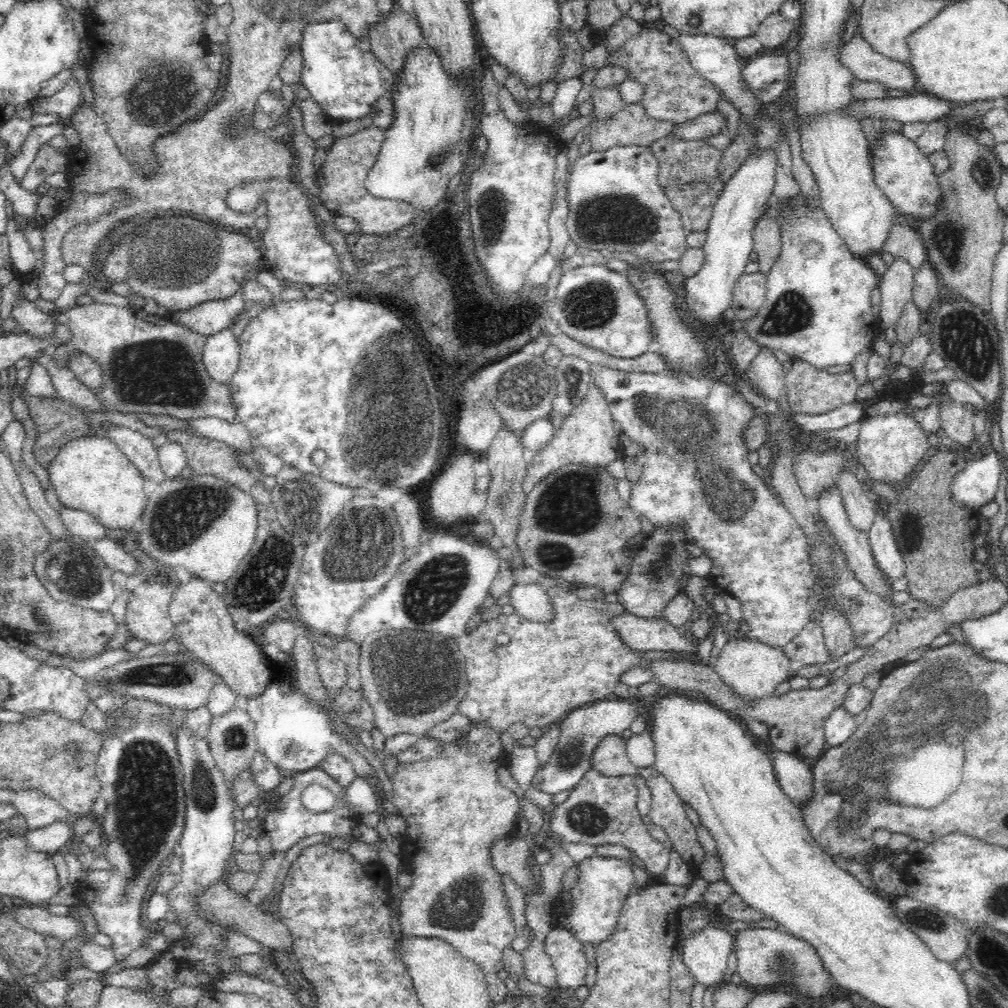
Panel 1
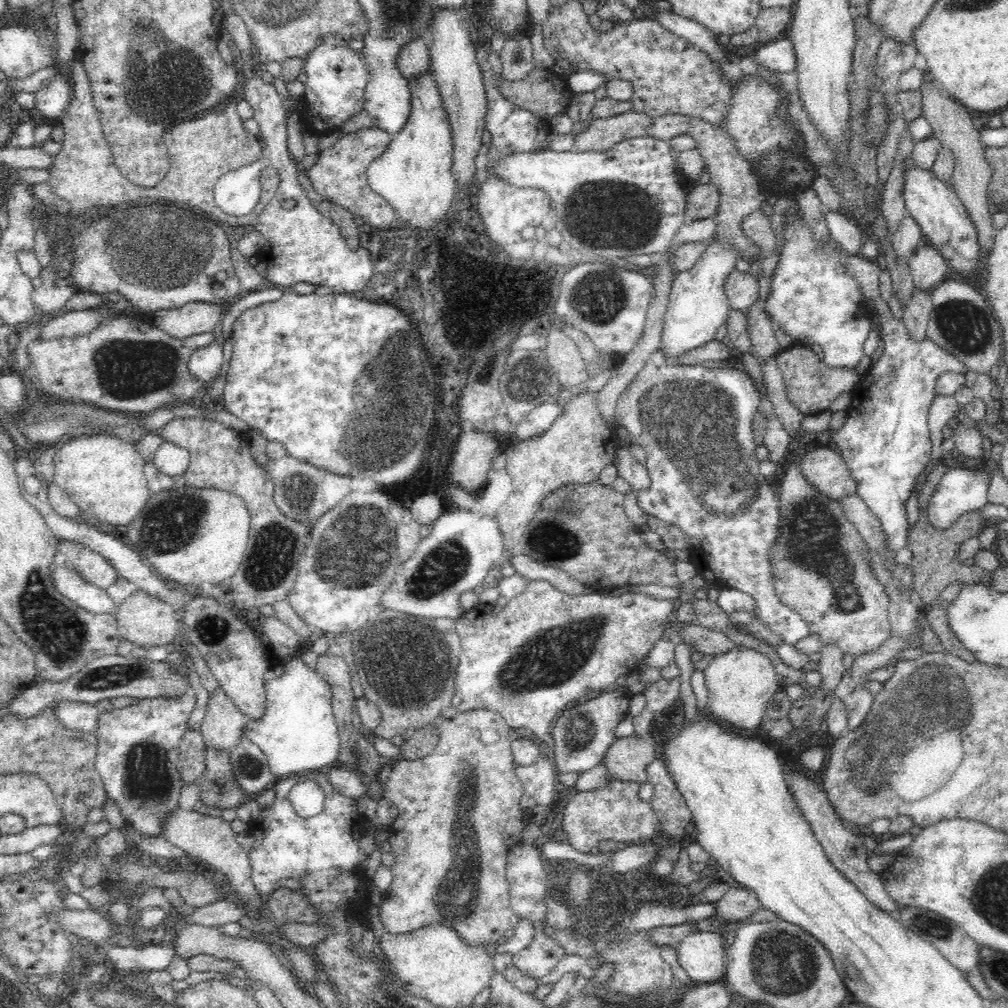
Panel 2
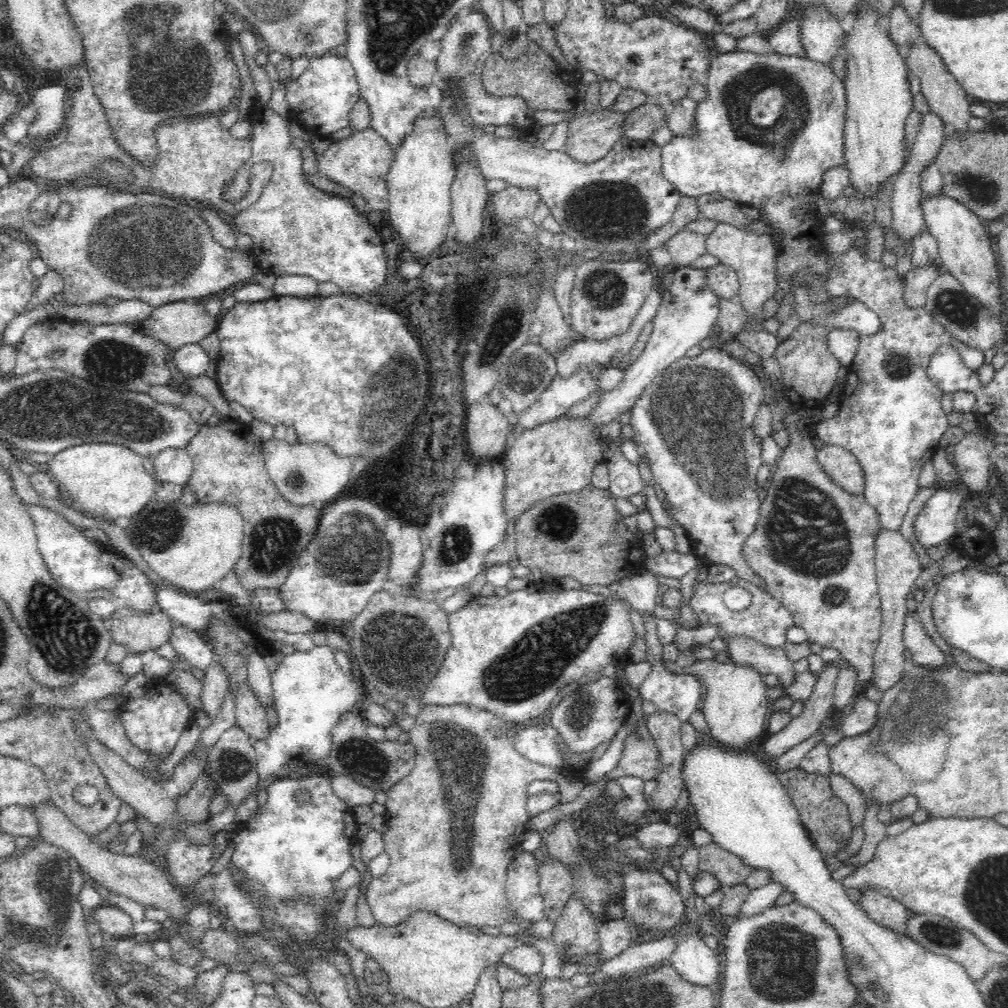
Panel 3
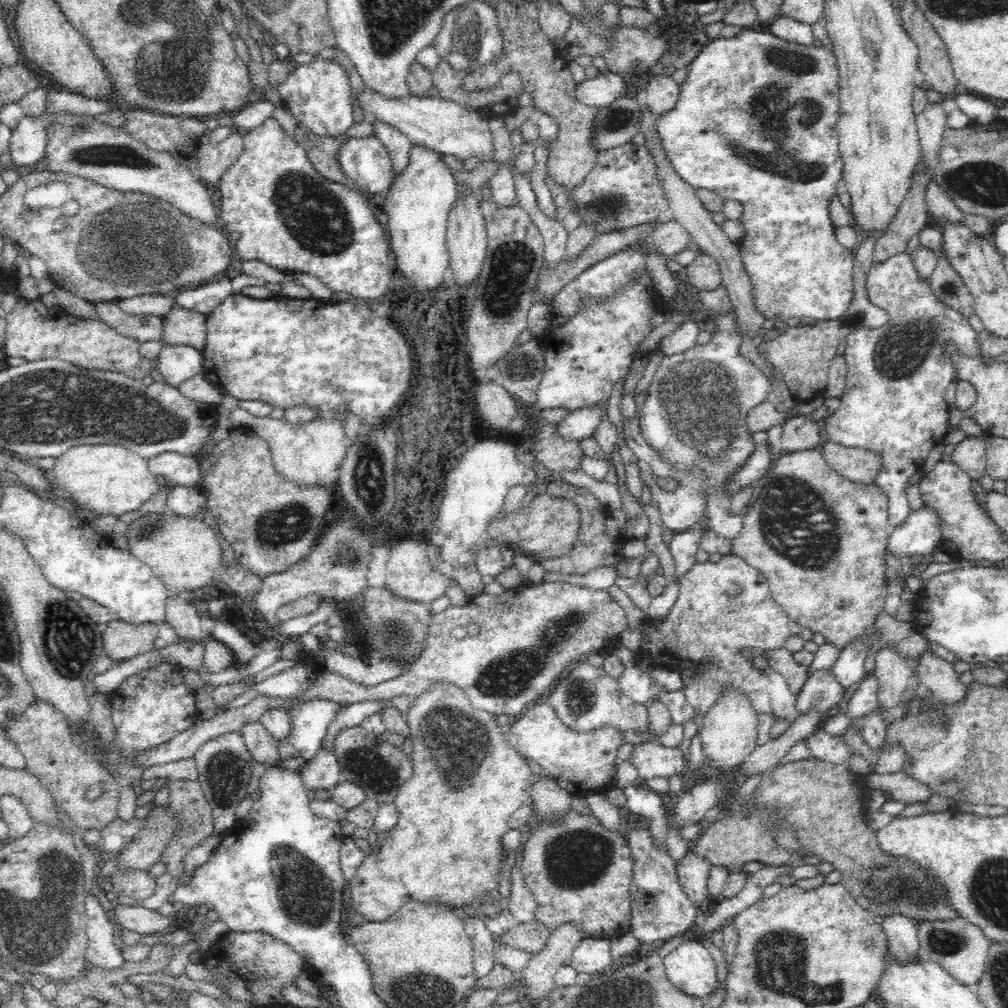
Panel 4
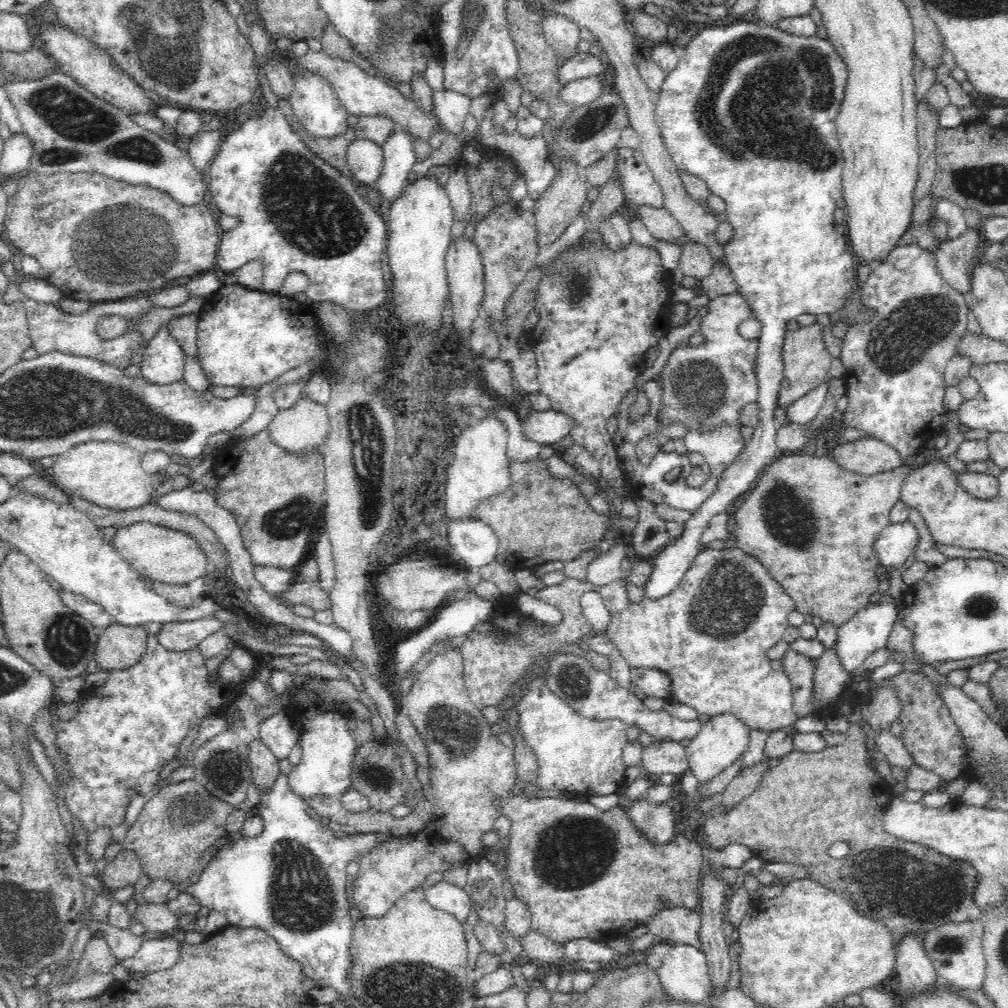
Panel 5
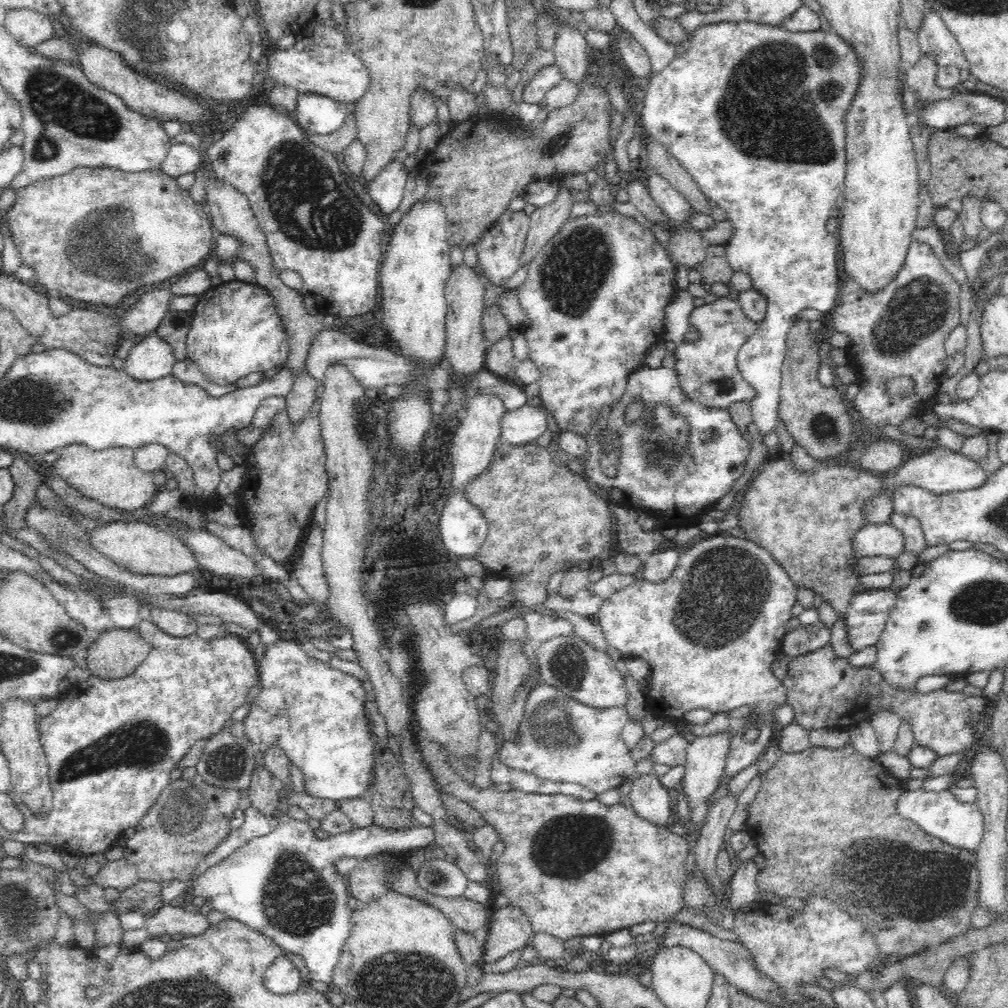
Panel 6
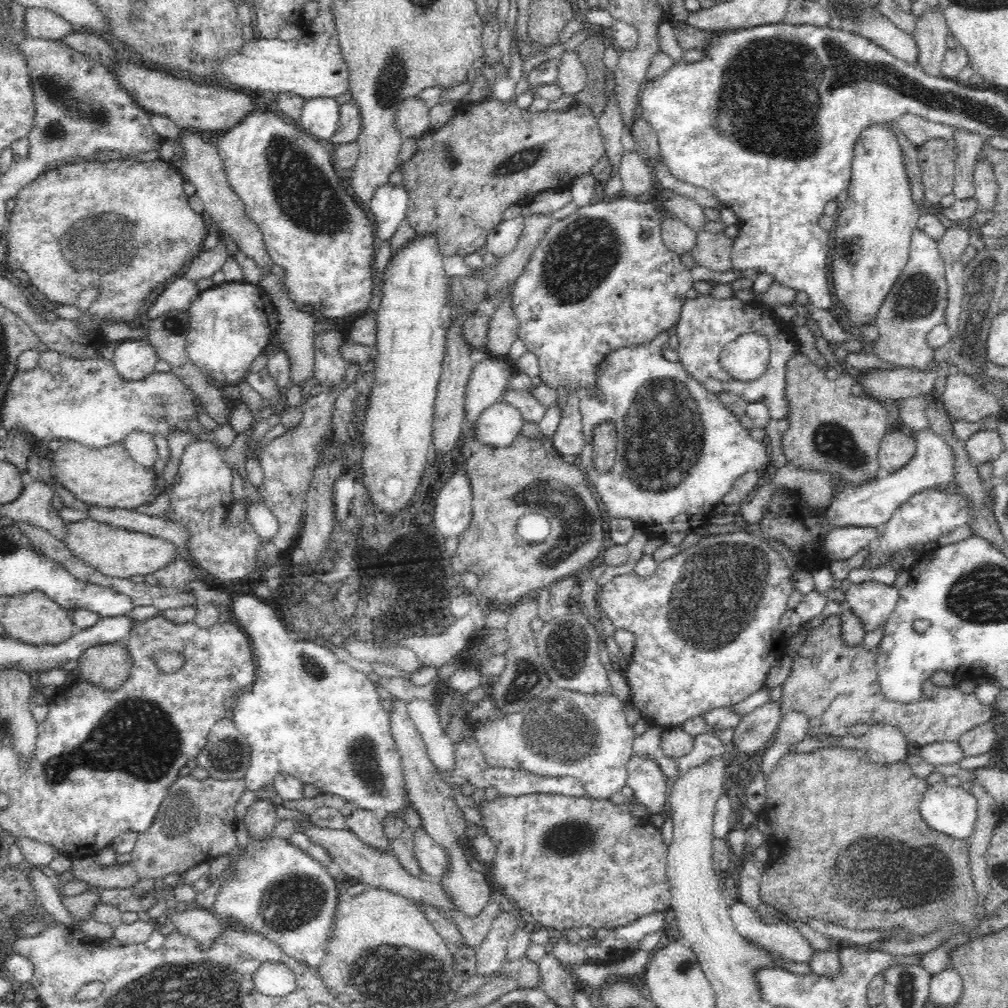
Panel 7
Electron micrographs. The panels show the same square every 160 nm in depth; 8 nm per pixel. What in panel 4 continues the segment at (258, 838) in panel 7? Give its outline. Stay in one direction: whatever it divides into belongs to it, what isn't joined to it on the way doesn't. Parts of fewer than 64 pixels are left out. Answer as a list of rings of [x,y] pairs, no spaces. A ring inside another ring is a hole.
[[[259,721],[244,724],[244,730],[239,734],[244,737],[246,746],[252,753],[253,762],[266,768],[276,766],[279,760],[276,739]]]

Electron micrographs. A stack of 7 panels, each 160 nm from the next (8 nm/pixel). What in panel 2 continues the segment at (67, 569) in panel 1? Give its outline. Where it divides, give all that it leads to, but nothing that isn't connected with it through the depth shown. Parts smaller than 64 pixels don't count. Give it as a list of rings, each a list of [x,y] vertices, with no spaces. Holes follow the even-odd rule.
[[[58,560],[51,564],[51,576],[54,577],[55,587],[58,591],[80,608],[94,614],[114,613],[116,610],[115,604],[106,590],[89,586],[74,572],[65,570],[64,565]]]

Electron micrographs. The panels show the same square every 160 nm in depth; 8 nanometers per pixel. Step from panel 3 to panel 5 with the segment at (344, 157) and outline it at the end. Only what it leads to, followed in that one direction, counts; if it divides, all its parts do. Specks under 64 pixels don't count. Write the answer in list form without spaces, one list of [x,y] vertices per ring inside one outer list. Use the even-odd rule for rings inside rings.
[[[357,138],[350,143],[346,158],[346,173],[358,186],[375,186],[384,165],[382,146]]]

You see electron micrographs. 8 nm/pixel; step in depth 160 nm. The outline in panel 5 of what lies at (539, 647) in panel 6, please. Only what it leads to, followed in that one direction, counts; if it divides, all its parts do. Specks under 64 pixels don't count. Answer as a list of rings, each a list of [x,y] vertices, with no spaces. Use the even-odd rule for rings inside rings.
[[[553,654],[550,668],[546,668],[547,686],[556,696],[564,698],[576,713],[583,714],[591,720],[622,720],[627,727],[638,727],[640,731],[654,737],[656,743],[664,740],[680,742],[684,738],[692,740],[702,730],[703,724],[698,720],[684,721],[671,716],[666,709],[655,712],[644,706],[643,701],[631,690],[620,686],[610,672],[606,674],[576,654]]]

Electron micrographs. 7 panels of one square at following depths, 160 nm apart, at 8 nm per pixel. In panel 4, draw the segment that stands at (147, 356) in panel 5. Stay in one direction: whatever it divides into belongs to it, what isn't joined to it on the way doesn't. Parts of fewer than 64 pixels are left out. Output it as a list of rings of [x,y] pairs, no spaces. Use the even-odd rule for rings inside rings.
[[[164,345],[155,358],[155,368],[165,378],[165,382],[178,387],[185,380],[203,372],[204,355],[190,345]]]

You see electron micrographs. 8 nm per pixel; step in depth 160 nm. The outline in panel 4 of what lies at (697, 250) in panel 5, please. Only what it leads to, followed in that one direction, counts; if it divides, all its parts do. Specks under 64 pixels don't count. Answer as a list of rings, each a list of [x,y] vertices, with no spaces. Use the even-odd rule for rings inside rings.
[[[702,253],[683,268],[683,276],[699,290],[714,290],[722,284],[722,273],[718,261]]]

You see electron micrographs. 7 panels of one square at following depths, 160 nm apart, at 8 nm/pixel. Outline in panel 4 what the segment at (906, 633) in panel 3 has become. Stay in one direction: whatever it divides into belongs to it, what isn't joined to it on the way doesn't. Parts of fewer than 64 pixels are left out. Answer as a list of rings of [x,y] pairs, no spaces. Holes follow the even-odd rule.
[[[935,653],[922,654],[919,658],[916,666],[918,684],[930,693],[934,701],[958,706],[958,703],[966,700],[968,689],[960,682],[953,664],[942,660]]]

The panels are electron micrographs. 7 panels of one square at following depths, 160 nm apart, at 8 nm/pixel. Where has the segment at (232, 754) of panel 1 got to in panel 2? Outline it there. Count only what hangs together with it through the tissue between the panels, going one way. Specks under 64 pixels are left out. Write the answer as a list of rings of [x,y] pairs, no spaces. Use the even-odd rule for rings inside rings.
[[[222,688],[210,696],[201,726],[203,741],[207,747],[228,753],[245,734],[245,727],[250,721],[237,711],[236,705],[227,698]]]

